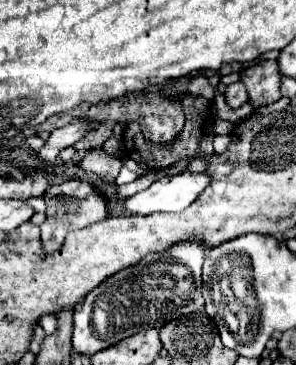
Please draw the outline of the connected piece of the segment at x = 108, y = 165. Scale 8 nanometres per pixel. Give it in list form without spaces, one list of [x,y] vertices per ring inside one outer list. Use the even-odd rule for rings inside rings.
[[[101,148],[87,152],[87,156],[81,160],[81,168],[87,174],[95,174],[99,176],[105,184],[113,184],[119,170],[121,170],[121,160],[107,156]]]

